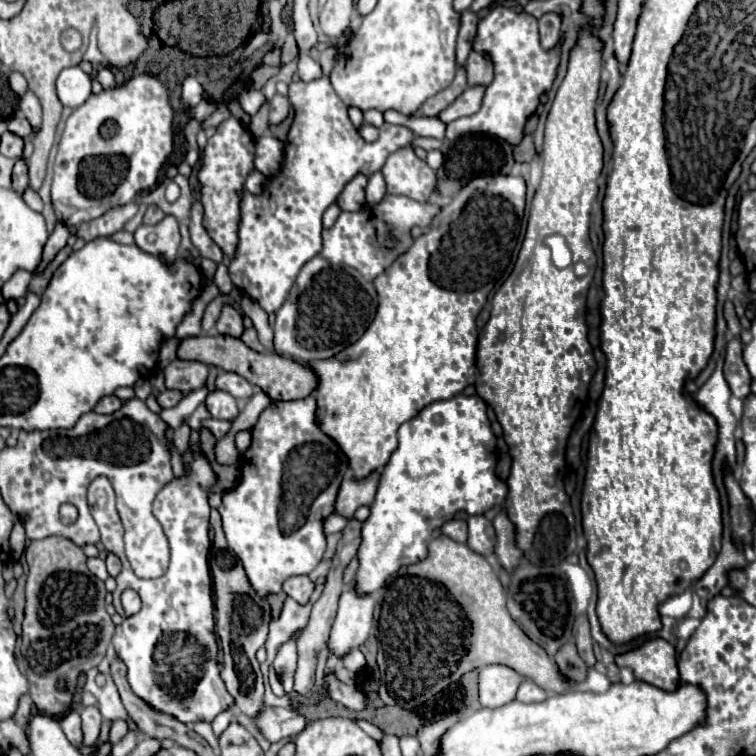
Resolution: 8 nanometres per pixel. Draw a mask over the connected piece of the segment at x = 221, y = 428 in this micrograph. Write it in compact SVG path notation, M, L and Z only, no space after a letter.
M206 419L204 425L206 429L212 431L214 437L222 437L230 429L230 421L218 421L218 419Z

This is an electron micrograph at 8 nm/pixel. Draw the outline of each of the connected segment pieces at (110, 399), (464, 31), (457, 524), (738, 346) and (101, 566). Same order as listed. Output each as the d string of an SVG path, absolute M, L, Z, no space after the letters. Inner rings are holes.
M108 395L108 397L102 397L98 401L98 405L94 407L96 413L104 413L104 415L110 415L114 411L118 411L122 407L122 401L116 397L116 395Z
M468 9L462 13L462 25L458 33L458 47L456 47L456 63L462 67L472 51L472 41L476 37L476 27L478 27L478 17Z
M452 519L452 521L448 521L448 523L442 525L442 533L448 535L450 539L458 541L458 543L466 543L466 537L468 537L466 521L462 521L462 519Z
M734 339L726 345L726 361L724 361L724 377L730 385L730 391L740 399L748 397L752 377L742 361L742 342Z
M94 557L94 559L88 559L88 569L102 581L108 579L108 571L106 571L106 563L100 559L100 557Z

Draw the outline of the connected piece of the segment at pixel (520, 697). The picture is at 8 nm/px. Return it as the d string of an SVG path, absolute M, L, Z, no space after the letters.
M522 681L520 683L520 689L516 693L516 701L522 701L522 703L536 703L536 701L544 701L548 697L548 693L544 689L540 689L536 683L532 681Z

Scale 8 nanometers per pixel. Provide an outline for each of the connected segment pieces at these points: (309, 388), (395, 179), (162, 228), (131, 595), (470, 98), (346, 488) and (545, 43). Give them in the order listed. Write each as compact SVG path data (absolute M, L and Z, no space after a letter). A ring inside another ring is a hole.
M202 335L202 337L188 337L180 343L178 347L178 359L186 361L200 361L206 365L214 365L224 371L234 371L248 379L252 385L260 387L268 397L274 401L294 401L294 399L304 399L316 391L316 375L308 367L300 365L294 359L282 357L278 353L256 353L250 347L246 349L242 339L228 337L228 335Z
M412 147L392 153L382 167L388 193L406 195L414 201L428 201L436 187L436 171L418 159Z
M166 215L156 225L140 225L134 237L140 249L158 255L168 263L172 263L178 257L180 233L178 233L178 219L172 215Z
M124 591L122 593L122 605L124 605L124 611L126 615L134 615L140 611L140 597L134 593L134 591Z
M468 87L452 105L448 105L446 111L440 111L436 117L442 123L450 123L458 117L474 115L482 105L482 97L484 97L484 87Z
M372 473L370 477L366 477L362 481L346 477L340 483L340 489L336 495L336 505L334 505L336 513L350 521L354 517L354 511L360 505L370 505L374 501L376 485L378 485L378 473Z
M546 13L540 17L540 41L544 49L552 49L560 39L560 15Z

